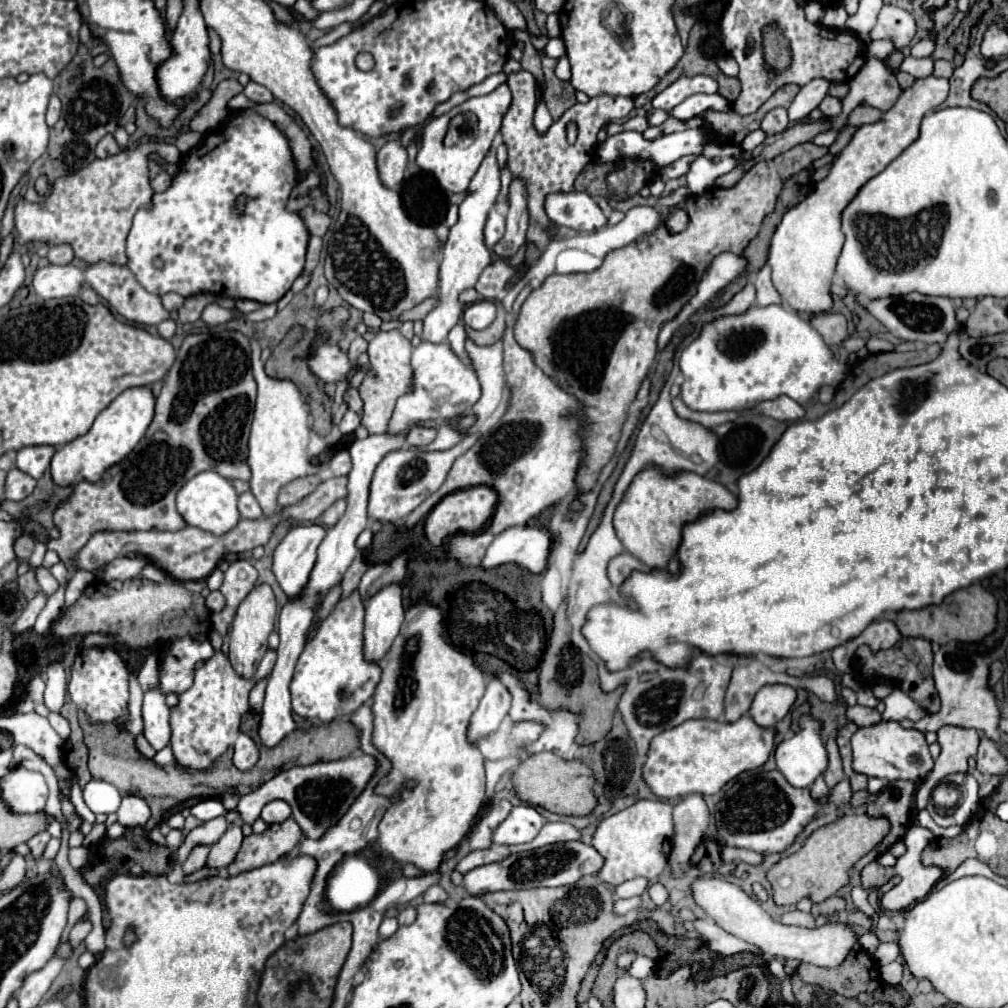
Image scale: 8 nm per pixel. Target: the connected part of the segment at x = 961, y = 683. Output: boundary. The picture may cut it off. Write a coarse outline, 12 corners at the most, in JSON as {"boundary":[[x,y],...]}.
{"boundary":[[957,644],[935,652],[933,678],[941,710],[921,732],[943,724],[991,738],[1001,710],[989,664]]}

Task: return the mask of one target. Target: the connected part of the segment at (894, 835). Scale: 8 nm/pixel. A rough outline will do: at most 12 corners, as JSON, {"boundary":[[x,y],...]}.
{"boundary":[[913,780],[889,782],[869,816],[889,818],[891,832],[855,864],[857,872],[905,836]]}

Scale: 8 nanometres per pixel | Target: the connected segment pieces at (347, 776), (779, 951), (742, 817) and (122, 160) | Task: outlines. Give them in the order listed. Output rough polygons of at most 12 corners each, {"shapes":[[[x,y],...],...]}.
{"shapes":[[[375,756],[293,766],[237,810],[253,824],[267,802],[285,800],[319,840],[377,770]],[[697,878],[695,902],[769,958],[837,966],[853,950],[849,924],[773,920],[727,880]],[[777,770],[743,772],[689,866],[731,874],[725,846],[783,852],[823,802]],[[149,154],[95,158],[15,208],[15,242],[69,244],[85,264],[127,264],[149,208]]]}

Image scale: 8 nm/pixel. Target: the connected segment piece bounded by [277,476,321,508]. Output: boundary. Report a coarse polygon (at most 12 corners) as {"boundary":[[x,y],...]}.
{"boundary":[[305,476],[281,488],[277,504],[291,506],[319,486],[319,476]]}

